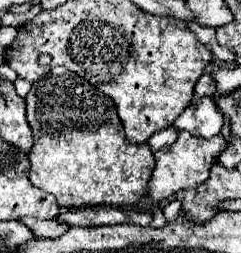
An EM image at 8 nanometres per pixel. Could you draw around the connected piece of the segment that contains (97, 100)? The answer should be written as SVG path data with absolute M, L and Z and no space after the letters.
M51 68L41 80L33 82L31 92L25 98L27 122L33 132L33 146L29 150L29 182L57 198L61 208L83 206L131 206L145 196L149 180L153 176L155 158L147 144L135 146L125 140L123 124L117 116L115 104L109 96L101 94L87 80L69 72L67 68Z

